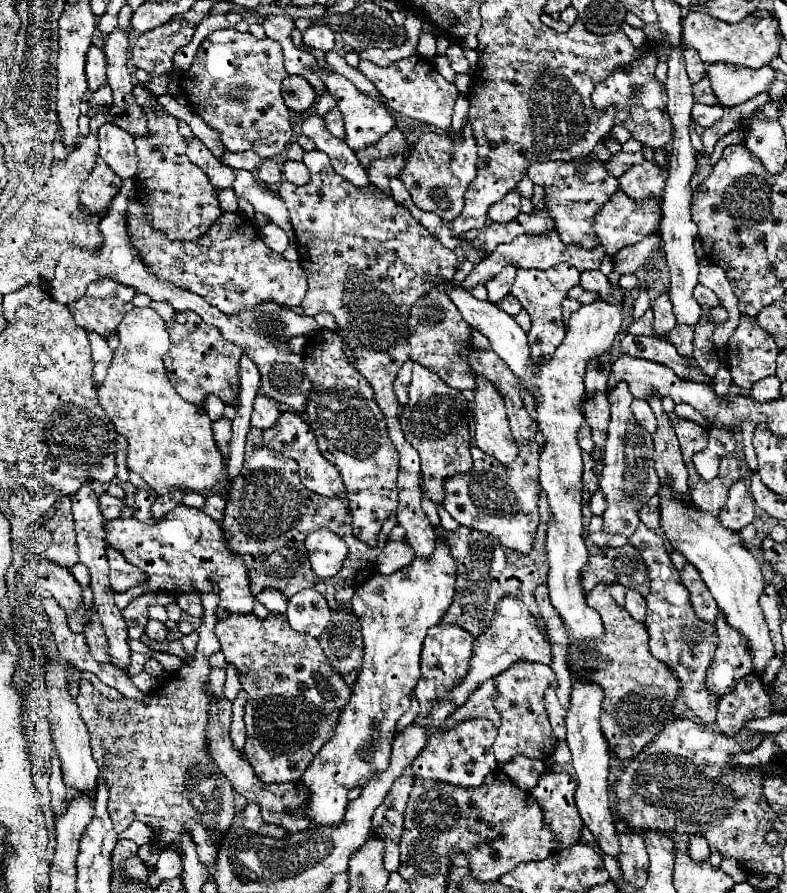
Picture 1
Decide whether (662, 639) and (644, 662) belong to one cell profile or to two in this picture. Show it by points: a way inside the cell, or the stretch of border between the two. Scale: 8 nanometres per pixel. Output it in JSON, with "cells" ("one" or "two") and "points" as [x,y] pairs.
{"cells":"two","points":[[645,624],[649,635],[648,645],[650,653],[658,661],[665,663],[675,673],[680,682],[683,702],[688,706],[689,712]]}

